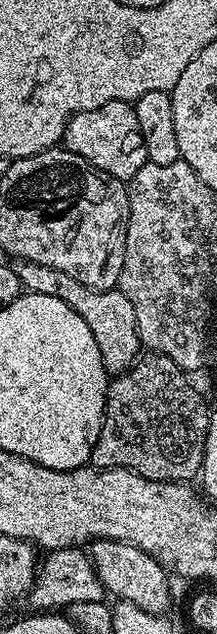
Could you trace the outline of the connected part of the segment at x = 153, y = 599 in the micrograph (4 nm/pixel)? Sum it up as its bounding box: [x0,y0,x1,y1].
[89,540,172,616]

